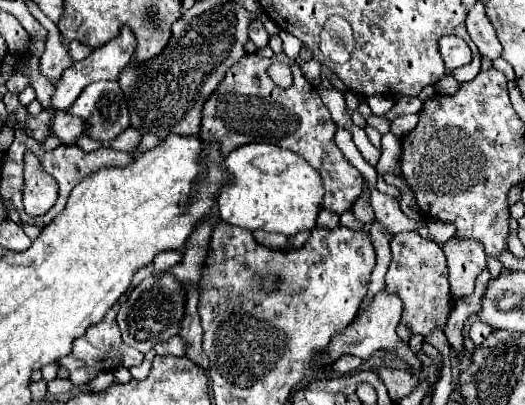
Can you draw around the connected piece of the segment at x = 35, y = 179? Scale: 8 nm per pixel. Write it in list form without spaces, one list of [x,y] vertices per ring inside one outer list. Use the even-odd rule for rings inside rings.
[[[26,154],[26,188],[24,188],[24,208],[30,216],[42,216],[58,198],[58,184],[48,176],[34,154]]]

